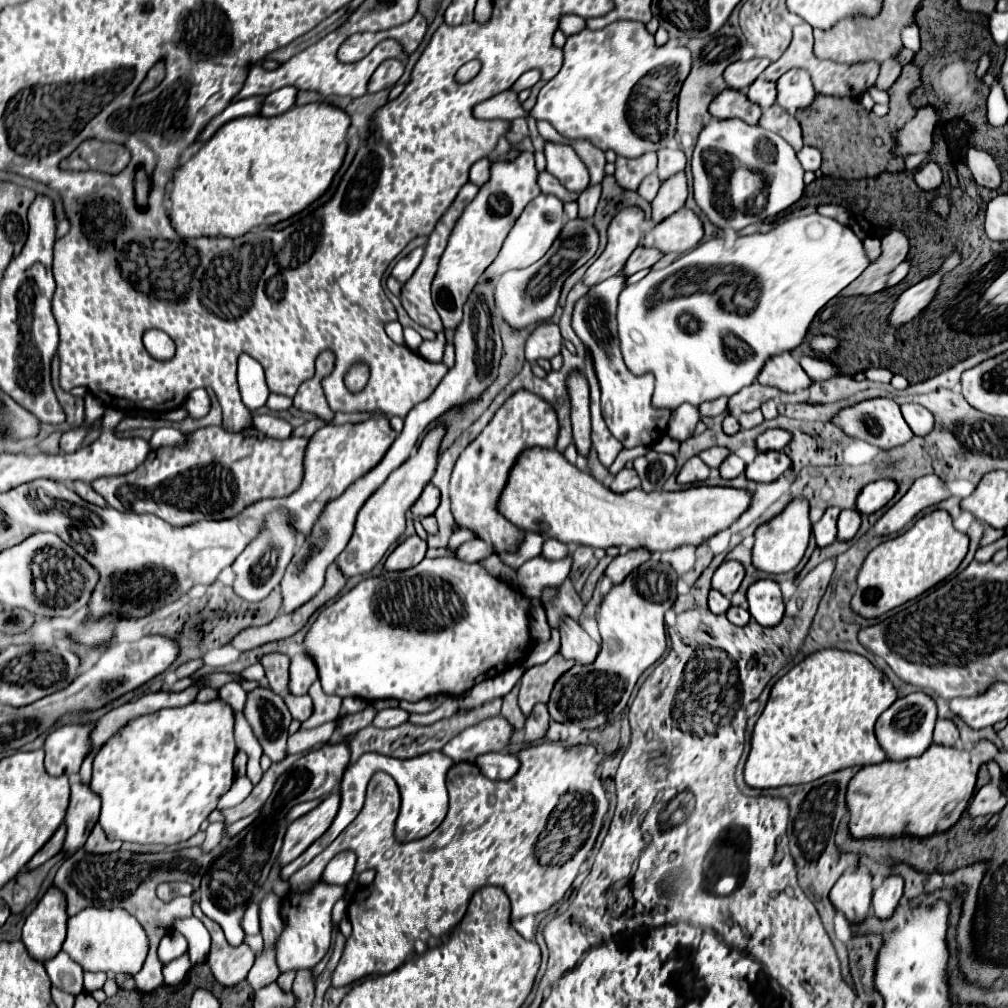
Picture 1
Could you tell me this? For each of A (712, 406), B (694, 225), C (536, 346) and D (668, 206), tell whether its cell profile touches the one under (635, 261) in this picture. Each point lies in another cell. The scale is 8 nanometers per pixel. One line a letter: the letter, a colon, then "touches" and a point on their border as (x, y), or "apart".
A: apart
B: touches (652, 247)
C: apart
D: apart

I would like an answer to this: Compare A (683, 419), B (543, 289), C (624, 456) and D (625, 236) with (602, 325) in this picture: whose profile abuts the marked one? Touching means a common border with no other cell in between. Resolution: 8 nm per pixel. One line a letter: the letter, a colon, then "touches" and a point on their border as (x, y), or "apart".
A: touches (668, 421)
B: apart
C: touches (635, 446)
D: touches (605, 279)

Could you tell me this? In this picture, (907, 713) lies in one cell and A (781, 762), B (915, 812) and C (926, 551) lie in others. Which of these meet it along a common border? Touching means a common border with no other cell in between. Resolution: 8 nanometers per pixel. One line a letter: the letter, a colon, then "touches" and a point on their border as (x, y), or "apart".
A: touches (874, 726)
B: touches (911, 757)
C: apart

